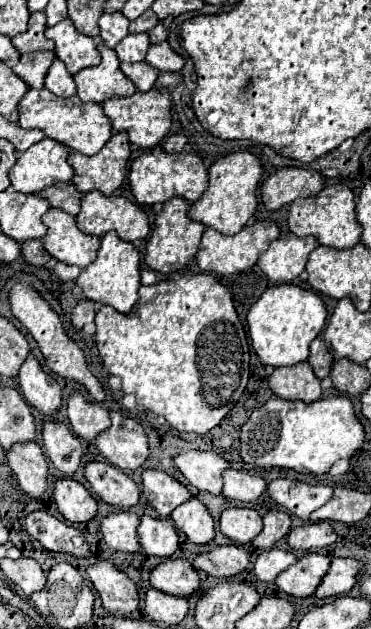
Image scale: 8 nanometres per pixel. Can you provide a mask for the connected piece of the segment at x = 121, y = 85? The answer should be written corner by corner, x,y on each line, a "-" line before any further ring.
98,41
98,51
102,55
102,63
96,67
86,67
74,75
78,97
82,101
104,103
104,99
112,95
132,95
136,91
136,85
122,73
116,51
106,47
102,41

